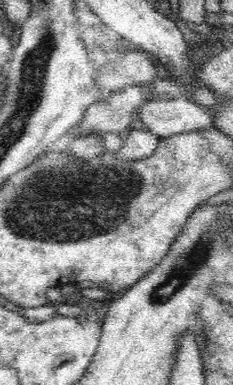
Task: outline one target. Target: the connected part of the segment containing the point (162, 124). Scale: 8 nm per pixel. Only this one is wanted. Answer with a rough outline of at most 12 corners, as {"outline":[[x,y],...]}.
{"outline":[[178,98],[148,101],[135,125],[168,138],[212,127],[207,107]]}

